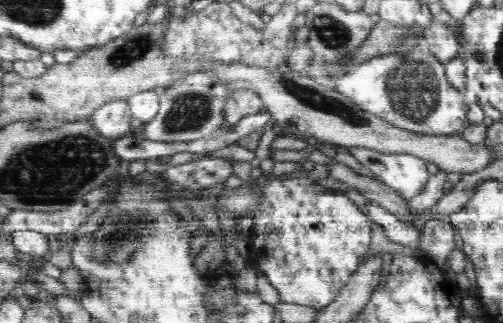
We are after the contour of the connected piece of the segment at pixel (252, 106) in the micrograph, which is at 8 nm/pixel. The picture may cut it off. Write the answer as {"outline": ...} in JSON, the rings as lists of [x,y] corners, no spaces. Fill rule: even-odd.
{"outline":[[[251,89],[234,90],[223,109],[225,122],[222,129],[232,129],[243,117],[258,113],[262,106],[260,96]]]}

